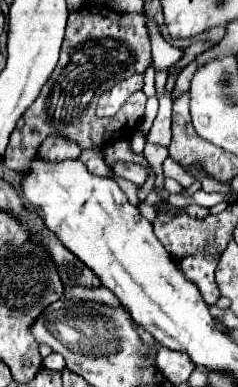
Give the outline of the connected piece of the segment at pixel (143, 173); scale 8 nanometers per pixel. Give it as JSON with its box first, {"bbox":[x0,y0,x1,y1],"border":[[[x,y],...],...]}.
{"bbox":[113,162,149,186],"border":[[[117,162],[113,166],[113,172],[121,178],[127,178],[127,180],[135,182],[137,186],[143,186],[145,180],[149,178],[149,170],[141,164],[135,164],[135,162]]]}

